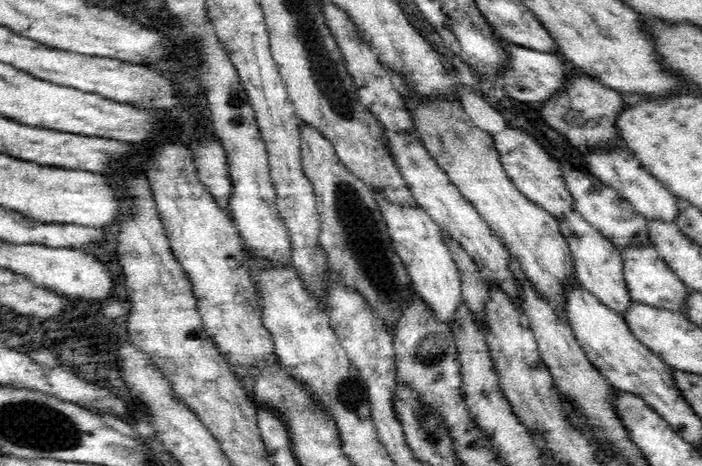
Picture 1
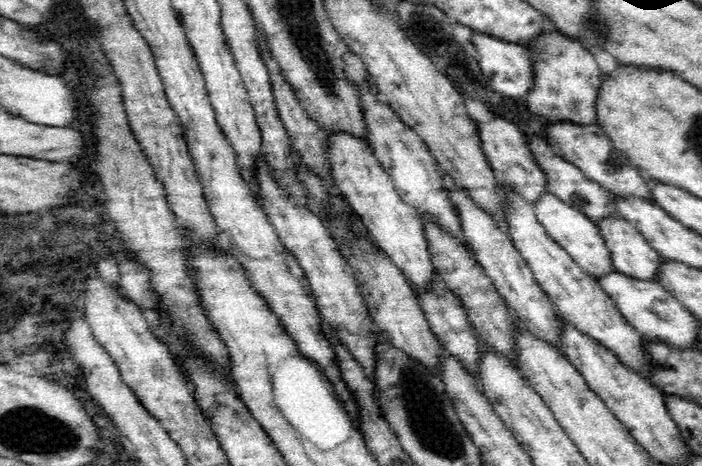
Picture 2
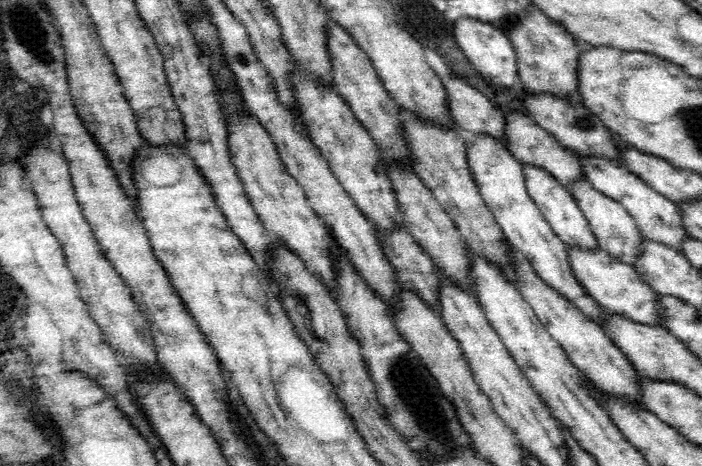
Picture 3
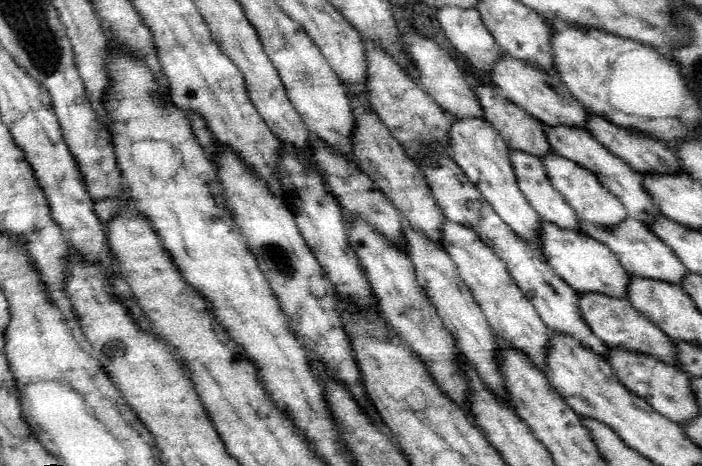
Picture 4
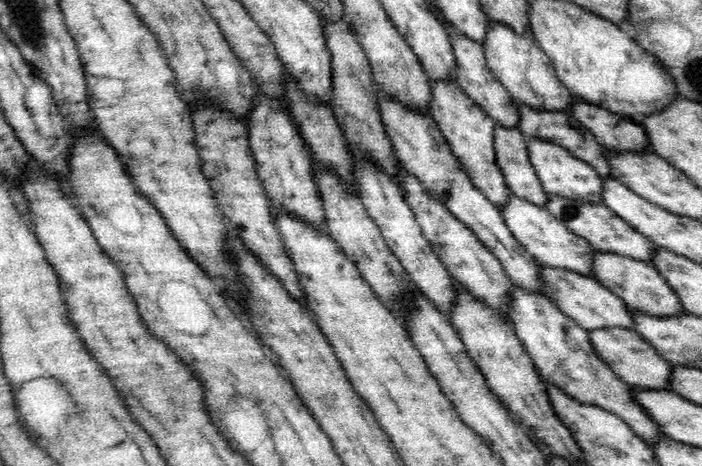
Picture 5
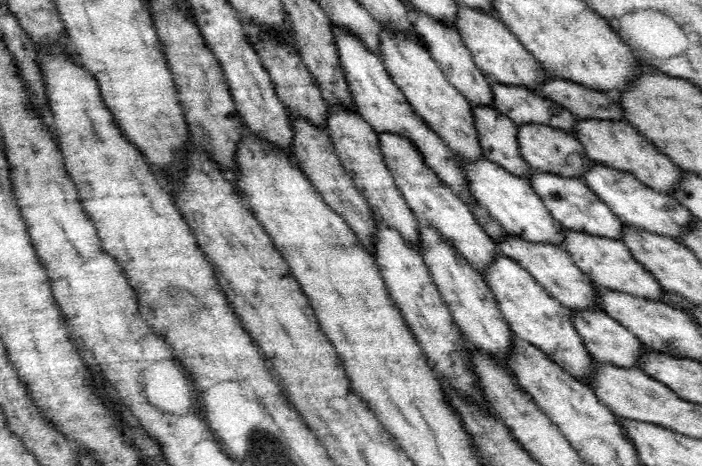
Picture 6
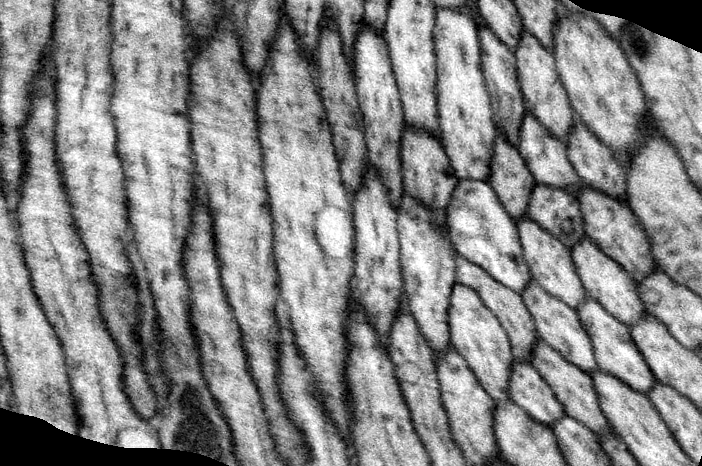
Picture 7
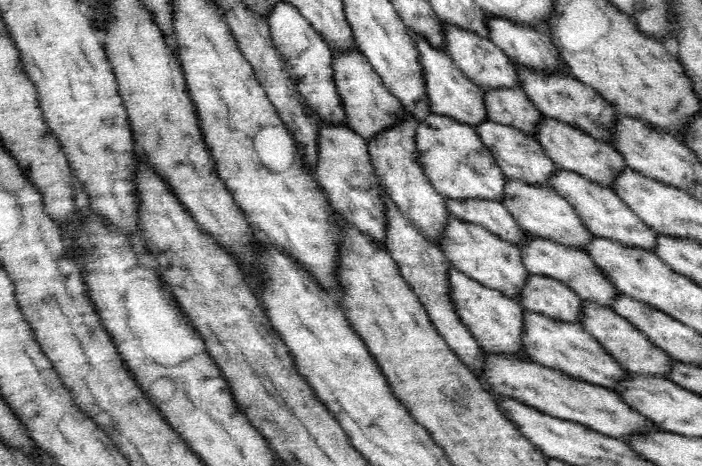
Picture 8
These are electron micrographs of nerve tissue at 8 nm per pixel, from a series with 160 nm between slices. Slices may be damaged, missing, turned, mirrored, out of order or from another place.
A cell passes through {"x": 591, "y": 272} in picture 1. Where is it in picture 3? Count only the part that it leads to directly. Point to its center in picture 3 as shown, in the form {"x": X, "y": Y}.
{"x": 556, "y": 205}

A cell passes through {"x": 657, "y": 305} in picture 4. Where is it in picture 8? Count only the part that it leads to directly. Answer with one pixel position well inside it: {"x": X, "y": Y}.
{"x": 541, "y": 212}

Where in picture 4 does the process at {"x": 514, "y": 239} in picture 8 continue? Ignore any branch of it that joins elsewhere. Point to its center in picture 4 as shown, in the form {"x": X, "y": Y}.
{"x": 617, "y": 323}

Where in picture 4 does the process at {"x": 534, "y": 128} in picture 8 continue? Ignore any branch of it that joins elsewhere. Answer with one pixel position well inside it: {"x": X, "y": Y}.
{"x": 581, "y": 189}

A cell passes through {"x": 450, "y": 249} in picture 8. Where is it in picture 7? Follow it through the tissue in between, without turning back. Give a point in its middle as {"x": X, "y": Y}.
{"x": 476, "y": 334}

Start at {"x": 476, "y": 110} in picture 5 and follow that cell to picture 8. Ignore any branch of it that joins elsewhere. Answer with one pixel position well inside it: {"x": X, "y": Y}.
{"x": 382, "y": 37}

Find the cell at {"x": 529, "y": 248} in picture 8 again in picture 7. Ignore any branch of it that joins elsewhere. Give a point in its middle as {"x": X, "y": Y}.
{"x": 574, "y": 389}

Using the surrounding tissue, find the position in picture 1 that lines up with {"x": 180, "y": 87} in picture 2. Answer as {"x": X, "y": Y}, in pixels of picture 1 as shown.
{"x": 183, "y": 86}

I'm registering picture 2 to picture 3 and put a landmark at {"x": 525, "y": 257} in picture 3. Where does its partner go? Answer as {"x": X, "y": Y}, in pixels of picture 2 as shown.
{"x": 524, "y": 257}

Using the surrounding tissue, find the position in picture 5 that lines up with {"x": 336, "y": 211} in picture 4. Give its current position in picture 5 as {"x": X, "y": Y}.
{"x": 330, "y": 216}

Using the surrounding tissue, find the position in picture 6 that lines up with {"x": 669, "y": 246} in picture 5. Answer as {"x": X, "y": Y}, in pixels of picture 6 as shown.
{"x": 673, "y": 248}

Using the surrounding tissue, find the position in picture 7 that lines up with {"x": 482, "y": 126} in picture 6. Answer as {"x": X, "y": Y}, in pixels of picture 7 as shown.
{"x": 511, "y": 192}

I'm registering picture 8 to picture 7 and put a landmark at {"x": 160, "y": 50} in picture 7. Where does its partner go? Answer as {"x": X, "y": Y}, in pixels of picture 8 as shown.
{"x": 109, "y": 136}

